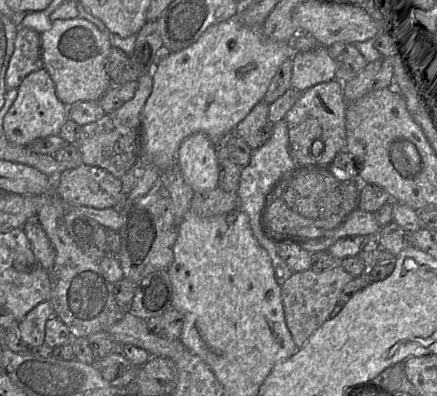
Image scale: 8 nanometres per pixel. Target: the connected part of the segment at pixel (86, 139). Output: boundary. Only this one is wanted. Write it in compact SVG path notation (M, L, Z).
M152 71L141 76L134 97L100 120L82 126L76 142L85 165L100 167L121 179L140 159L141 114L153 89Z

